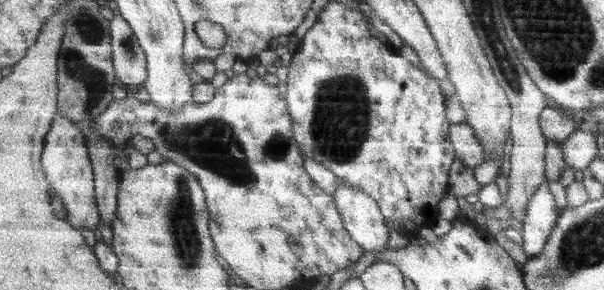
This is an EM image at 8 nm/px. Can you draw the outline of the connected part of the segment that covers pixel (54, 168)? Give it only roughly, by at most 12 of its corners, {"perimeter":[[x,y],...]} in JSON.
{"perimeter":[[58,114],[43,167],[75,229],[95,230],[94,166],[85,132]]}

